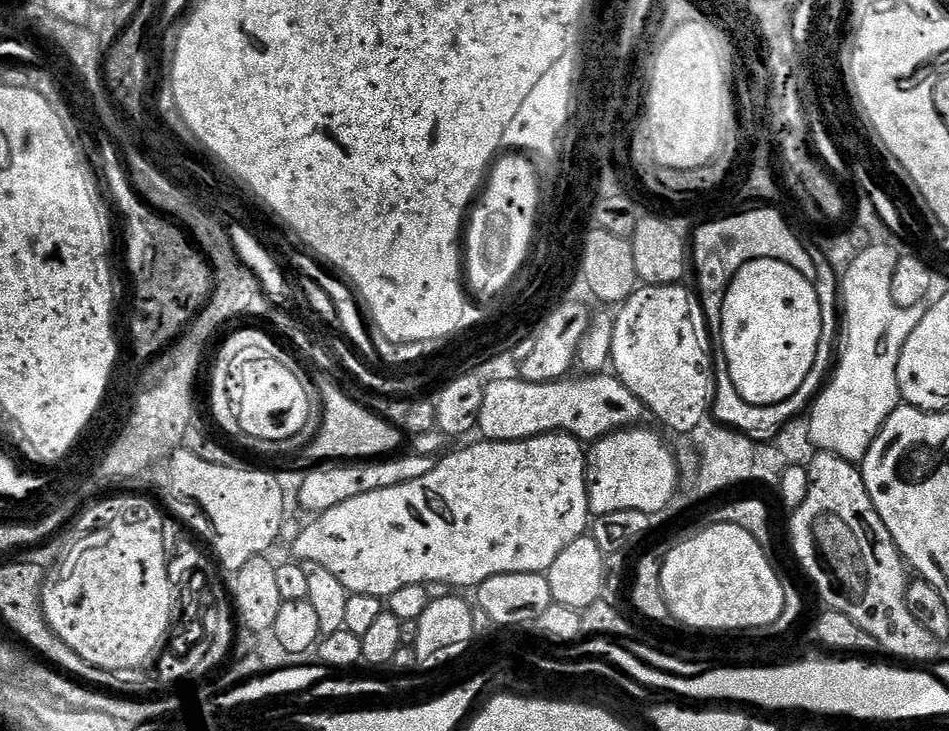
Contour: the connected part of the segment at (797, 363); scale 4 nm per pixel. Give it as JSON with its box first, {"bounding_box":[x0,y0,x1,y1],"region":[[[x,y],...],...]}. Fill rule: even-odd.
{"bounding_box":[722,260,822,408],"region":[[[751,260],[734,274],[722,302],[722,356],[728,362],[732,385],[745,405],[766,408],[790,398],[790,394],[806,382],[821,338],[822,310],[815,283],[805,273],[794,270],[794,266],[786,266],[786,262]]]}

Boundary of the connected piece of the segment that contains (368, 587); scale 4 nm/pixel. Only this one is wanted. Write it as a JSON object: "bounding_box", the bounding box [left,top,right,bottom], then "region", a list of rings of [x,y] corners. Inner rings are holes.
{"bounding_box":[292,432,590,598],"region":[[[547,432],[544,436],[514,442],[481,439],[479,443],[472,444],[469,448],[460,448],[457,452],[449,451],[437,462],[434,470],[430,470],[430,474],[423,478],[414,478],[414,482],[406,482],[402,486],[386,486],[386,490],[370,490],[370,494],[358,494],[358,498],[350,498],[350,502],[342,502],[334,506],[334,510],[326,510],[309,519],[312,521],[297,534],[296,541],[292,544],[292,552],[296,555],[293,557],[300,562],[313,560],[321,566],[326,566],[326,570],[330,570],[330,574],[335,574],[338,582],[346,586],[349,594],[370,594],[381,598],[394,594],[394,590],[402,590],[402,586],[423,585],[426,582],[444,582],[456,590],[472,590],[486,582],[486,578],[498,574],[547,573],[554,558],[558,558],[558,554],[562,554],[562,550],[566,550],[570,542],[585,535],[590,528],[585,445],[576,437],[569,436],[567,432]]]}

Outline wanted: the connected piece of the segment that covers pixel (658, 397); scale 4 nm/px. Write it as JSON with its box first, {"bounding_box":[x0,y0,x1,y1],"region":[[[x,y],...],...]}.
{"bounding_box":[610,283,714,434],"region":[[[675,283],[675,284],[649,284],[647,286],[640,286],[640,287],[637,287],[635,294],[632,295],[629,300],[626,300],[626,301],[624,301],[623,304],[619,305],[617,312],[620,312],[620,313],[618,313],[618,314],[615,313],[614,319],[612,321],[612,359],[610,361],[610,368],[611,368],[611,371],[618,377],[618,379],[620,379],[621,382],[624,383],[624,385],[627,386],[633,392],[633,394],[644,403],[645,409],[647,409],[647,411],[649,413],[651,413],[651,415],[653,412],[653,414],[656,415],[657,418],[660,419],[661,422],[664,423],[665,426],[668,427],[670,431],[672,431],[672,432],[684,432],[684,434],[690,434],[694,430],[694,426],[698,426],[698,422],[702,422],[703,420],[707,420],[707,419],[709,419],[709,416],[710,416],[710,405],[712,403],[712,398],[714,395],[714,360],[713,360],[713,357],[711,357],[711,358],[708,357],[709,349],[706,347],[706,344],[705,344],[706,349],[704,349],[704,344],[702,341],[700,341],[700,332],[698,329],[696,329],[695,322],[692,321],[692,304],[693,304],[693,308],[694,308],[693,293],[691,291],[689,291],[690,293],[688,293],[686,289],[680,288],[680,287],[684,287],[684,286],[681,286],[679,283]]]}

